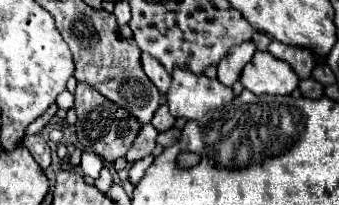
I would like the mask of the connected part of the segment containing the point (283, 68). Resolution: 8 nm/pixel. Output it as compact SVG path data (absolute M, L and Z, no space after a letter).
M256 51L240 77L240 83L256 95L290 95L298 87L298 81L294 69L268 51Z

